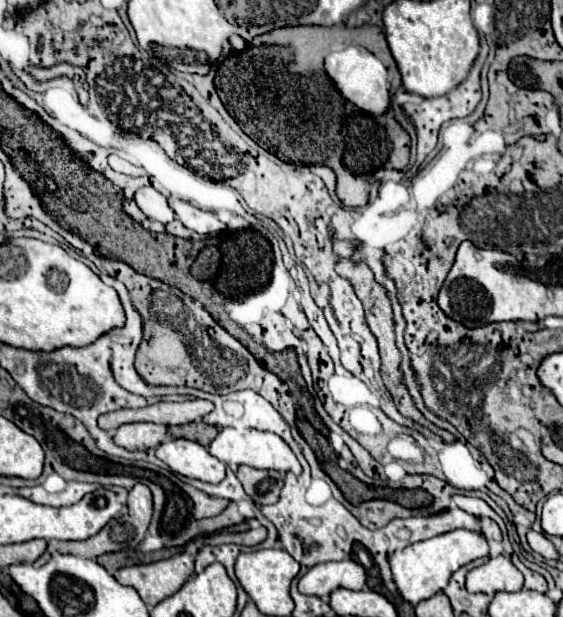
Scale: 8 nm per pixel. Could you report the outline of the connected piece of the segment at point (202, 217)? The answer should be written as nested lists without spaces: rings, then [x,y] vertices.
[[[174,200],[174,202],[170,202],[170,206],[174,208],[178,220],[186,228],[190,228],[198,234],[218,234],[218,232],[226,230],[226,224],[222,224],[218,220],[218,216],[212,212],[204,212],[200,208],[194,208],[192,204],[188,204],[184,200]]]

